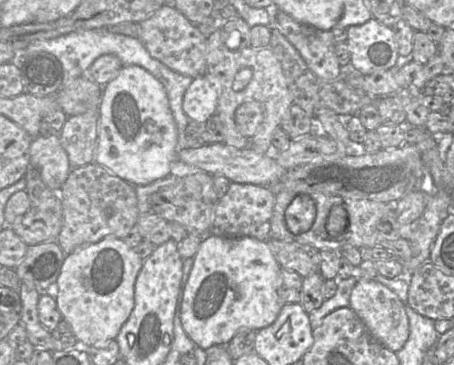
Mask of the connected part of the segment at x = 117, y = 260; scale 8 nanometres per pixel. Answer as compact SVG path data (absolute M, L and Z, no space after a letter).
M115 236L66 255L56 281L56 302L78 341L100 347L116 339L134 308L135 282L143 262L132 247Z

